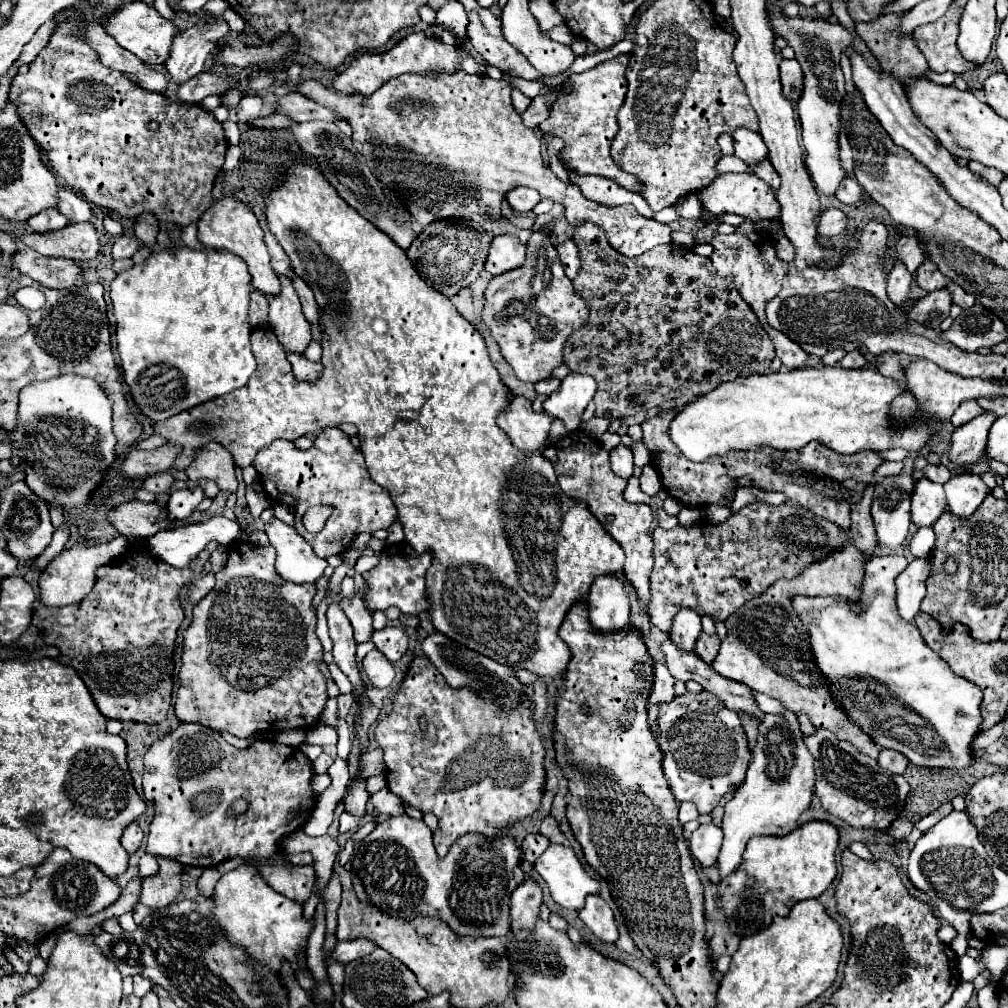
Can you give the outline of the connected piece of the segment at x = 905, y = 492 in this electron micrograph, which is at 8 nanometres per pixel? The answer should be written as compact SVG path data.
M910 475L876 479L872 519L878 535L878 547L898 549L906 541L912 489L914 479Z

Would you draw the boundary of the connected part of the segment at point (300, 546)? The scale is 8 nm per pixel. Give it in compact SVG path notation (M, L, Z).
M280 519L266 525L272 547L276 549L276 571L292 583L314 583L326 569L326 559L320 559L312 547Z

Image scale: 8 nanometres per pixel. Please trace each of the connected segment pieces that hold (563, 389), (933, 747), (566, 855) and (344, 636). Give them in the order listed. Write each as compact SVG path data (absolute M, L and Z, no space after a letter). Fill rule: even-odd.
M570 373L562 379L558 391L544 401L544 411L556 419L562 419L568 429L580 427L580 417L596 393L596 381L588 375Z
M902 555L870 557L866 561L864 579L860 585L860 601L842 601L838 597L800 597L794 595L792 607L796 609L802 625L808 629L812 643L812 657L818 671L830 681L828 691L832 699L842 705L848 719L854 721L864 733L884 749L894 749L908 757L910 763L920 767L962 769L972 763L970 745L980 731L980 701L982 693L976 685L952 673L944 659L940 659L922 639L918 627L900 617L896 607L894 579L906 569L908 559Z
M552 843L534 867L550 887L552 899L564 909L580 909L586 895L600 891L600 883L584 871L572 847Z
M332 603L328 607L326 617L328 617L328 627L330 627L330 639L334 643L334 649L332 649L334 663L352 681L354 689L358 689L362 687L362 677L356 667L356 641L352 635L352 625L338 603Z

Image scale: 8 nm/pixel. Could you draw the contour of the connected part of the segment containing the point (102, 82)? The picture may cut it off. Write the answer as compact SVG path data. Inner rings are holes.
M74 15L66 21L60 21L56 23L54 27L54 33L50 37L50 43L46 45L46 49L40 51L40 55L34 59L32 63L32 69L22 75L18 73L14 77L14 91L10 93L10 101L18 107L18 113L20 113L20 121L24 121L26 129L30 131L32 139L36 141L36 145L40 149L46 151L48 155L48 161L52 165L52 169L56 171L56 175L68 185L72 187L72 191L76 191L78 195L82 195L86 201L98 205L98 207L104 207L104 209L110 209L110 211L116 211L124 217L130 217L130 219L136 219L136 217L142 217L146 213L154 215L160 223L168 223L168 225L180 225L180 227L186 227L190 223L196 223L200 213L204 209L208 209L208 205L212 205L212 187L214 187L214 179L218 175L218 171L222 169L224 165L224 155L226 155L226 149L228 149L228 139L224 135L224 129L222 125L216 121L216 117L206 111L202 105L198 103L174 103L174 101L168 101L162 93L150 93L142 87L138 87L126 73L120 73L116 69L108 69L100 63L100 57L98 53L90 47L90 43L80 37L80 29L86 27L86 21L82 15ZM150 119L156 119L160 121L160 131L152 133L146 129L146 123Z

